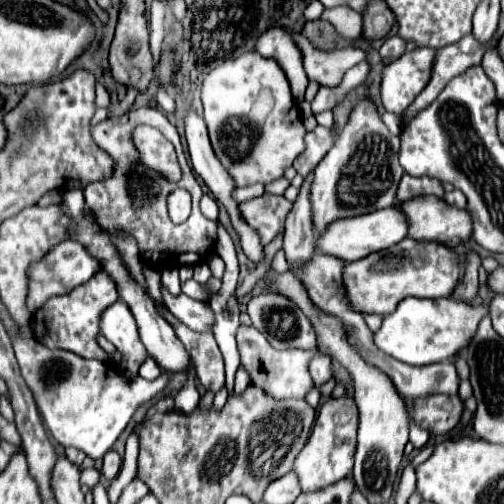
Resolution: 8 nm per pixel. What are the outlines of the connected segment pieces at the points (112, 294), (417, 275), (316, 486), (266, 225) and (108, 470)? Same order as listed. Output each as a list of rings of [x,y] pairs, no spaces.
[[[99,270],[89,282],[73,288],[69,294],[51,298],[33,316],[31,324],[33,324],[33,332],[35,332],[37,342],[41,342],[43,346],[47,344],[51,348],[65,348],[65,350],[75,352],[75,354],[79,354],[83,358],[97,358],[97,360],[105,362],[109,356],[95,342],[95,338],[99,334],[99,316],[117,298],[119,296],[117,296],[115,282],[109,278],[109,274],[105,274],[103,270]]]
[[[405,238],[385,252],[393,254],[385,256],[381,252],[375,252],[345,266],[345,290],[351,306],[357,306],[359,312],[385,316],[391,314],[407,296],[437,300],[447,298],[455,290],[459,280],[459,254],[453,248],[437,242]]]
[[[339,398],[325,402],[317,414],[307,444],[303,446],[293,464],[293,472],[297,474],[303,494],[323,490],[325,486],[331,486],[333,482],[339,482],[341,478],[349,476],[357,446],[355,436],[357,436],[357,406],[353,404],[353,400]]]
[[[265,192],[259,198],[243,202],[239,212],[245,224],[257,230],[261,244],[267,246],[277,234],[285,230],[285,218],[291,208],[293,204],[285,196],[273,196]]]
[[[109,451],[103,457],[101,473],[108,479],[114,479],[122,465],[122,457],[116,451]]]

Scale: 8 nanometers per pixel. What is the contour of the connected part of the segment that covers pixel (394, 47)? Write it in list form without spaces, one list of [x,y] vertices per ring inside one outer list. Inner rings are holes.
[[[393,34],[393,36],[385,38],[385,42],[383,42],[379,54],[381,54],[381,58],[387,58],[387,56],[399,58],[399,56],[403,56],[403,52],[405,52],[405,44],[407,44],[407,42],[401,40],[401,36]]]

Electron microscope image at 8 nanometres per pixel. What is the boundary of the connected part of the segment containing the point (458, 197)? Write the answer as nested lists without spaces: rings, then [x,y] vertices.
[[[453,190],[453,192],[445,194],[445,196],[443,196],[443,200],[445,200],[447,204],[455,206],[455,208],[465,208],[465,206],[467,206],[467,200],[465,200],[465,194],[461,194],[459,190]]]

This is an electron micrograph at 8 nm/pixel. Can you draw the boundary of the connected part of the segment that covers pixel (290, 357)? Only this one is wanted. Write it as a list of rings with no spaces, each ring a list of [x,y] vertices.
[[[243,324],[237,328],[237,346],[241,354],[241,368],[245,368],[251,376],[251,384],[261,386],[261,390],[265,390],[271,398],[303,398],[315,386],[307,364],[317,350],[275,350],[259,330]]]

